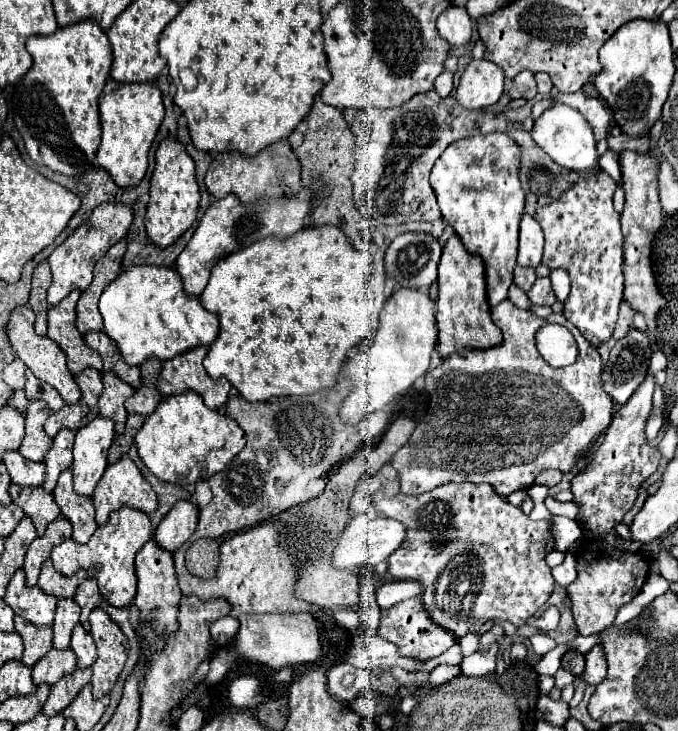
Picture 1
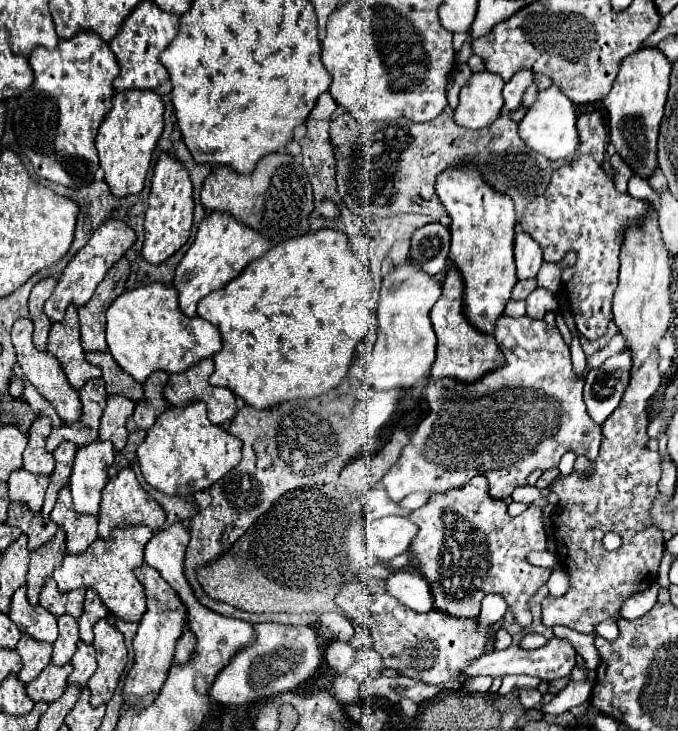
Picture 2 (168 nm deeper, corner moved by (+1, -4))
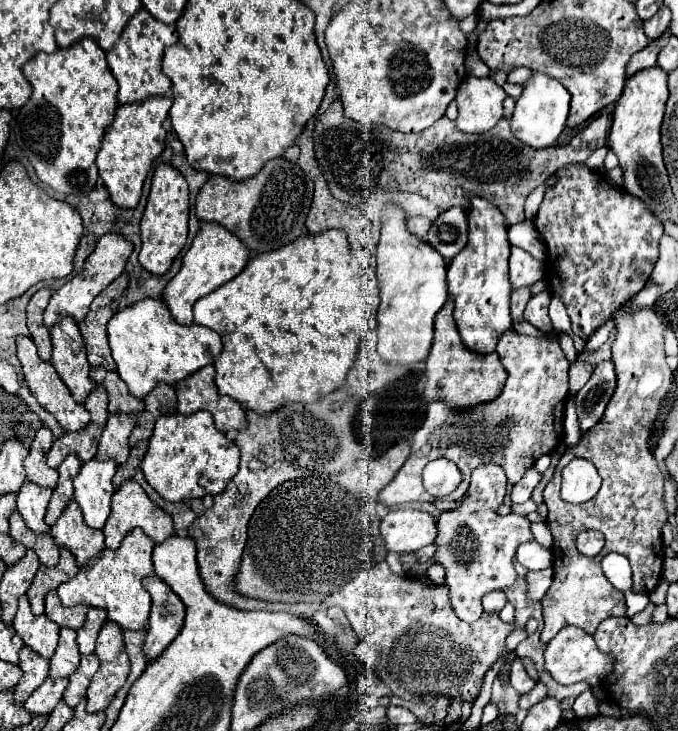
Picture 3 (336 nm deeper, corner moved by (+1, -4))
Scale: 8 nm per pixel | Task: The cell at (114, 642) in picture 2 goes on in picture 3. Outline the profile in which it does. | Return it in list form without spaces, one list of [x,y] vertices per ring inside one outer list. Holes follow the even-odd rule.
[[[112,621],[104,623],[98,635],[96,655],[100,659],[100,669],[92,677],[90,687],[86,691],[88,713],[104,711],[114,699],[116,691],[126,683],[130,671],[130,659],[126,655],[122,629],[116,623]]]

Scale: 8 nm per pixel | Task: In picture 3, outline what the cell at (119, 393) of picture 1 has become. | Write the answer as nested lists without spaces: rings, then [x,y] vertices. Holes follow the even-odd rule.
[[[110,415],[108,423],[104,427],[100,445],[98,445],[96,459],[100,459],[100,461],[114,459],[118,465],[126,463],[128,453],[130,453],[128,437],[130,437],[134,425],[136,425],[136,417],[132,417],[132,415]]]

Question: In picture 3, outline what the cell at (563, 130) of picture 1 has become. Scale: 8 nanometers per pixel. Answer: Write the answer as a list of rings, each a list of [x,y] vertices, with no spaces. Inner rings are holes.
[[[538,71],[532,73],[532,77],[522,87],[524,91],[518,97],[516,109],[510,119],[512,133],[530,147],[552,147],[566,127],[566,117],[570,109],[570,93],[564,89],[564,85],[560,85],[558,79],[552,79]]]

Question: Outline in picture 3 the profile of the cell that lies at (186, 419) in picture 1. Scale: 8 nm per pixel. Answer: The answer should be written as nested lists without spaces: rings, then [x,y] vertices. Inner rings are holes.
[[[198,411],[194,415],[176,413],[160,417],[156,421],[150,447],[140,467],[144,471],[146,481],[156,489],[160,497],[168,501],[182,501],[222,493],[236,475],[238,463],[238,447],[214,427],[214,419],[212,415],[208,415],[208,411]]]

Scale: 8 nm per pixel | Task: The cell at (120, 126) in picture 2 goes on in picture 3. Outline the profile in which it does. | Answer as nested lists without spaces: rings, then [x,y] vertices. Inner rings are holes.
[[[150,97],[140,103],[120,105],[114,115],[114,123],[108,127],[102,147],[98,151],[98,171],[100,177],[110,193],[112,203],[122,209],[134,209],[142,195],[142,185],[152,169],[152,161],[164,151],[166,147],[166,131],[162,127],[164,119],[168,117],[172,101],[168,97]]]

